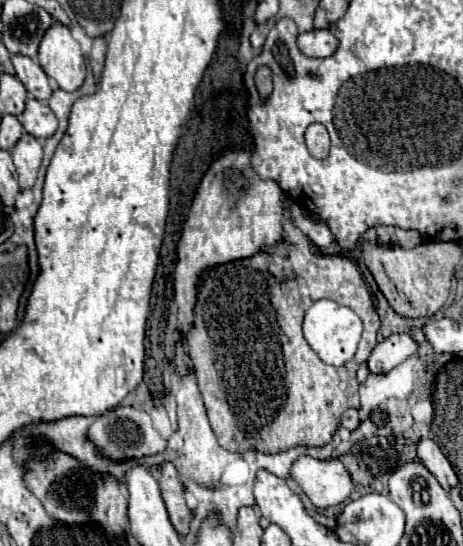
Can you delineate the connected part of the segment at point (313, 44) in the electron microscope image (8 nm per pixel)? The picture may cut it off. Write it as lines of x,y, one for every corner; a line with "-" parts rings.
311,30
299,34
297,44
305,56
327,58
337,50
339,40
335,38
335,34
331,34
331,30

